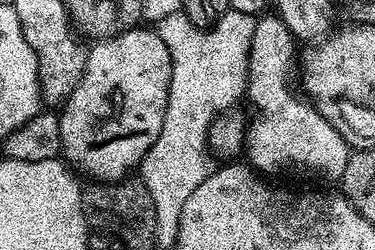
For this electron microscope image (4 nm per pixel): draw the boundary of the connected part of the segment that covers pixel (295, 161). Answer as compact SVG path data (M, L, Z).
M264 16L257 21L254 40L250 44L248 57L247 101L256 105L256 114L246 126L247 165L261 175L268 176L271 170L305 170L308 174L321 174L324 178L343 179L344 169L350 157L350 147L327 120L316 111L315 105L307 97L301 96L292 85L298 82L298 43L286 24L278 17Z

